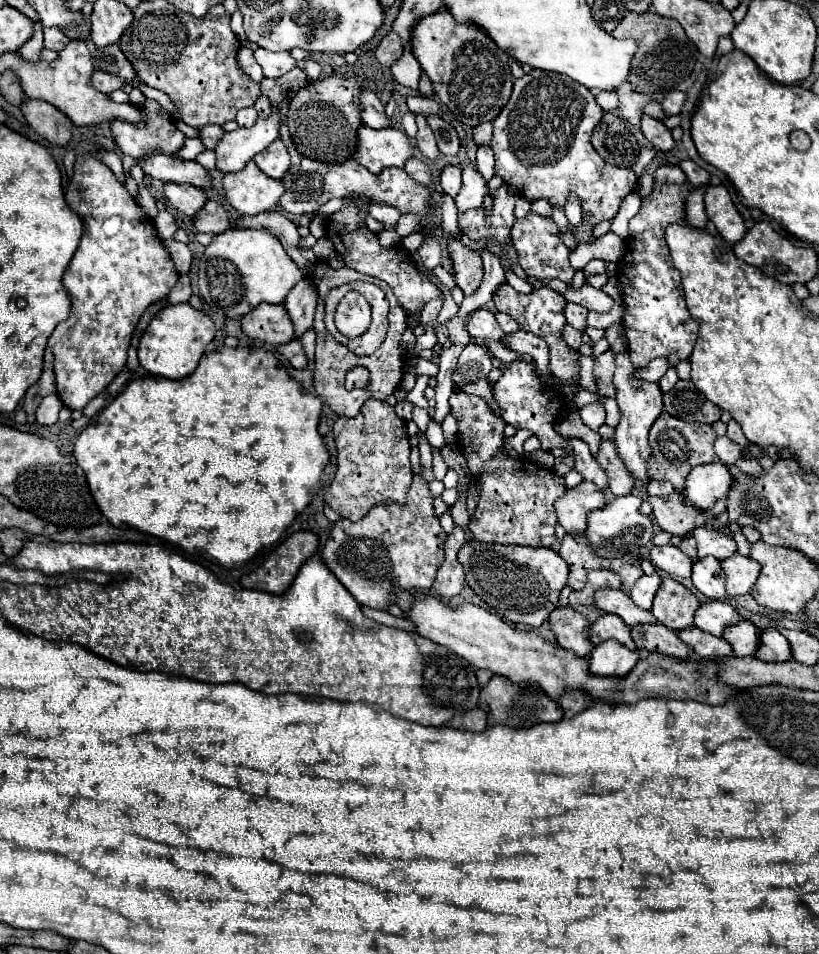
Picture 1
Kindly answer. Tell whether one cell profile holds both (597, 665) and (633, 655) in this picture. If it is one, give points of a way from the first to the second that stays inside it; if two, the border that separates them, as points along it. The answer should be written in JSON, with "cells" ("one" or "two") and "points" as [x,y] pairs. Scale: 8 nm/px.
{"cells":"one","points":[[624,654]]}

